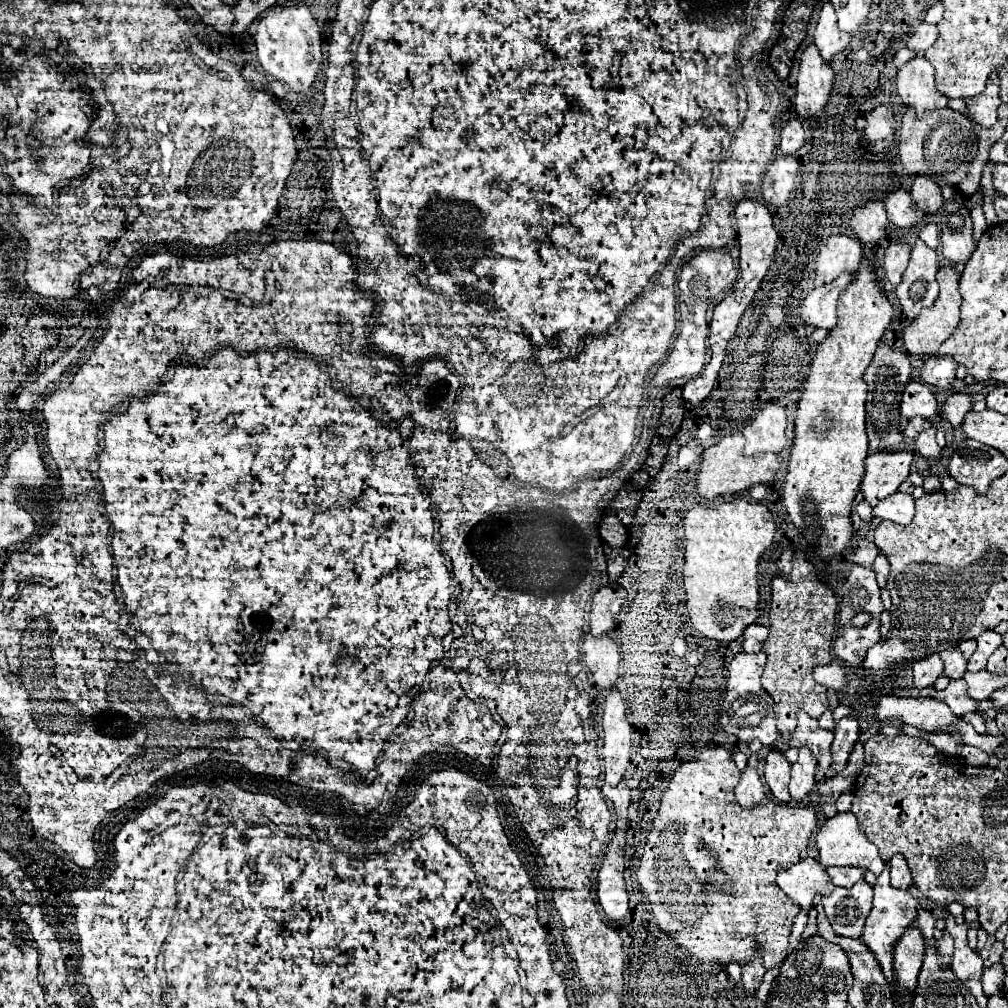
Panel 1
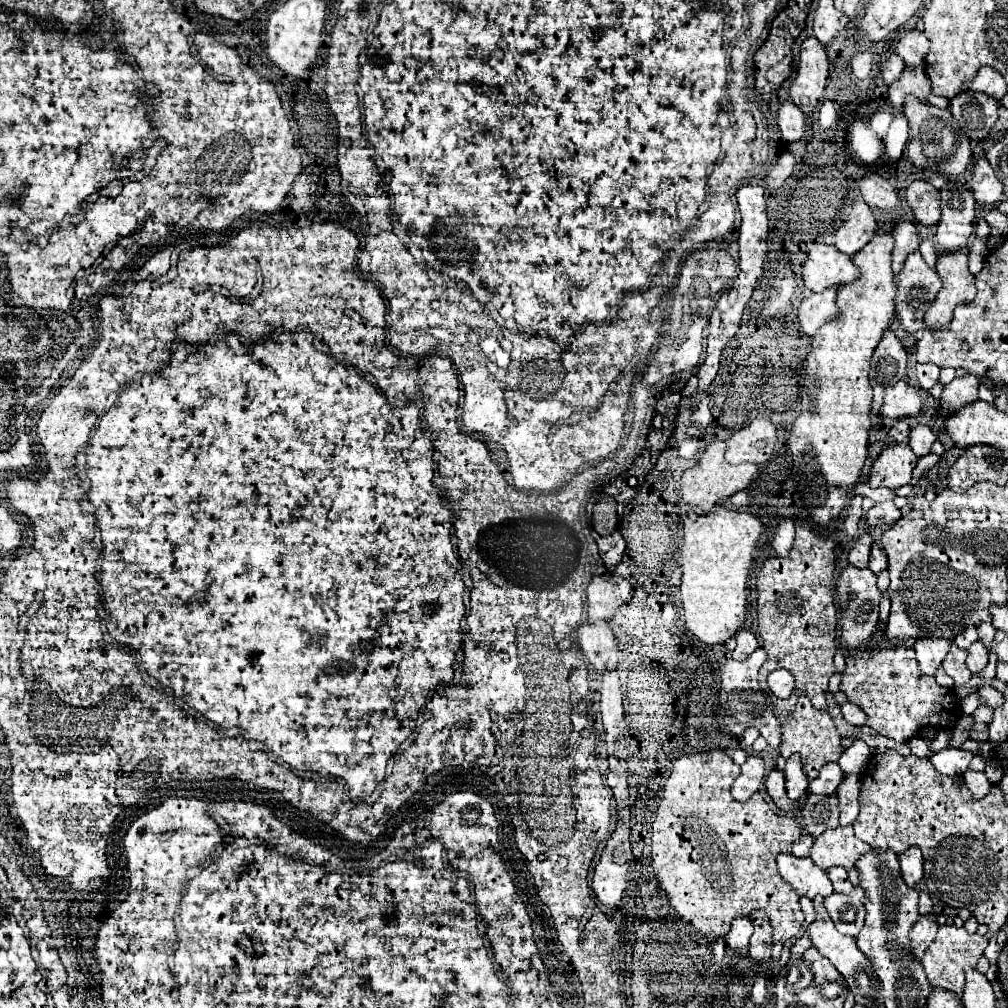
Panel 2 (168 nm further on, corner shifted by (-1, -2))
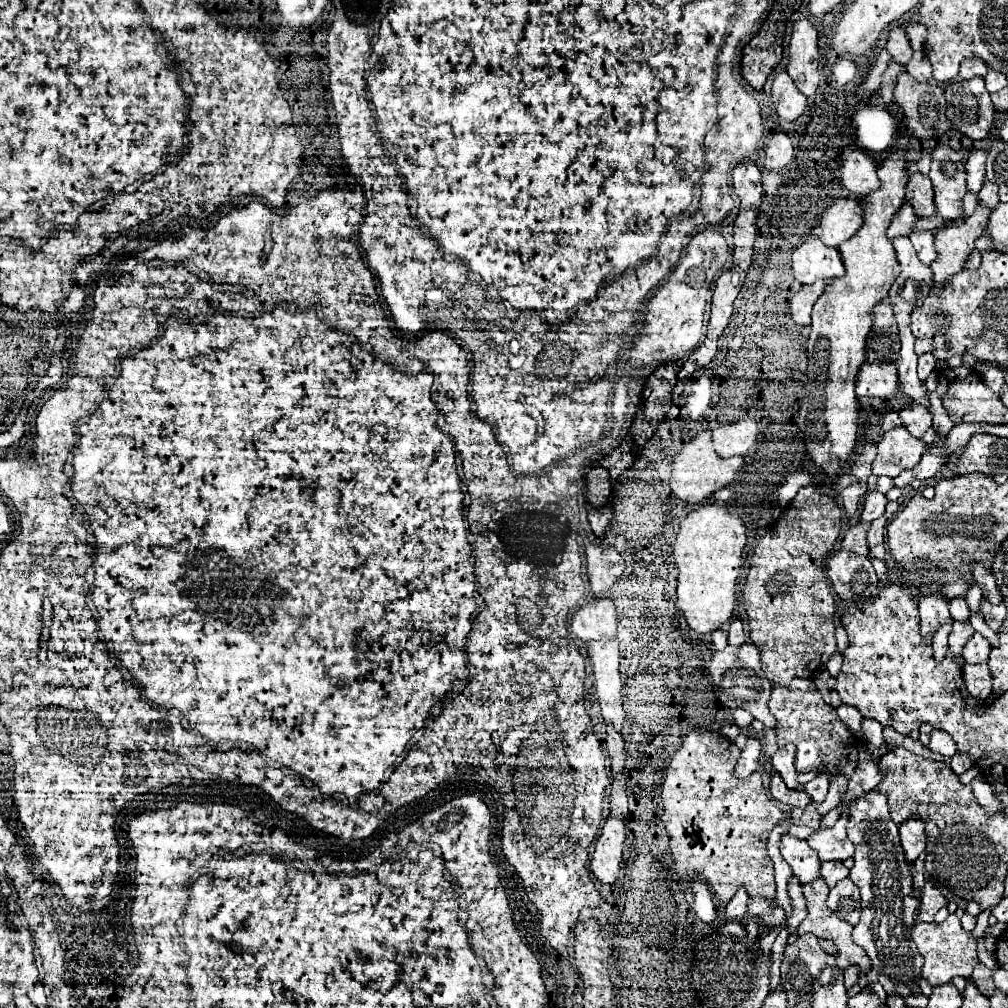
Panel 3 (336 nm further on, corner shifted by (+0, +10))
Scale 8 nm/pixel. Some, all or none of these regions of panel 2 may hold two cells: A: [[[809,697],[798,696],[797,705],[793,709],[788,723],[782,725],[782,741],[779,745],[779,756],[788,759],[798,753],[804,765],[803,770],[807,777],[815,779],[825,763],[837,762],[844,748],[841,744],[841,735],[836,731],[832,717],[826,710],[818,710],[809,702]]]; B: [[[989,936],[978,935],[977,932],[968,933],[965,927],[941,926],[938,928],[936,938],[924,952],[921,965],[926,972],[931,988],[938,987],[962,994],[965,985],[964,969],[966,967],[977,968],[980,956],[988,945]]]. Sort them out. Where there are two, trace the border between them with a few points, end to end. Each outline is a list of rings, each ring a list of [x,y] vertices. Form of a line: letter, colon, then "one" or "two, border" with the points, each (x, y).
A: one
B: one

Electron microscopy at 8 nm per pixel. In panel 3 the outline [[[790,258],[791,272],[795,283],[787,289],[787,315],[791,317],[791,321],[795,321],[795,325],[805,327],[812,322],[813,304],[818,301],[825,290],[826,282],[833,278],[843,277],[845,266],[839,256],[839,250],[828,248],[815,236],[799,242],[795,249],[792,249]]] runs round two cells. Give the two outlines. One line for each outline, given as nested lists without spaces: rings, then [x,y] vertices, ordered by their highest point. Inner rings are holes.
[[[806,238],[791,252],[791,272],[795,282],[811,285],[818,280],[843,277],[845,266],[837,248],[828,248],[818,239]]]
[[[818,280],[811,285],[801,285],[799,282],[793,283],[787,289],[787,315],[795,325],[810,325],[812,322],[812,309],[820,295],[825,290],[826,280]]]

